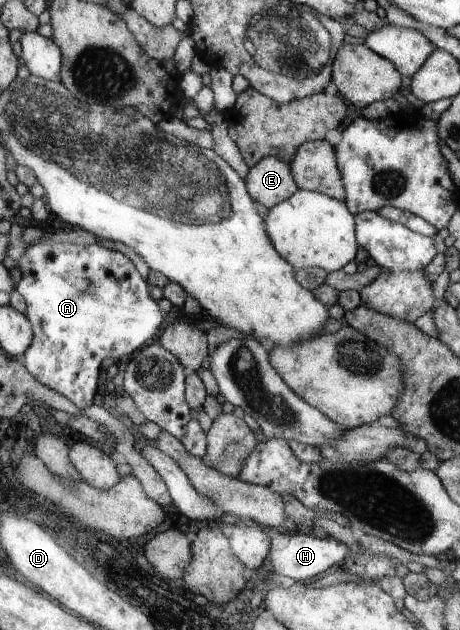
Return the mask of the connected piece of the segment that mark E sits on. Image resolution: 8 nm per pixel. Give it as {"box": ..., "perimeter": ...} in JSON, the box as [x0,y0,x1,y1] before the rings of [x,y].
{"box":[244,155,300,209],"perimeter":[[[273,155],[252,166],[244,181],[252,197],[268,209],[287,201],[300,189],[290,164]]]}

